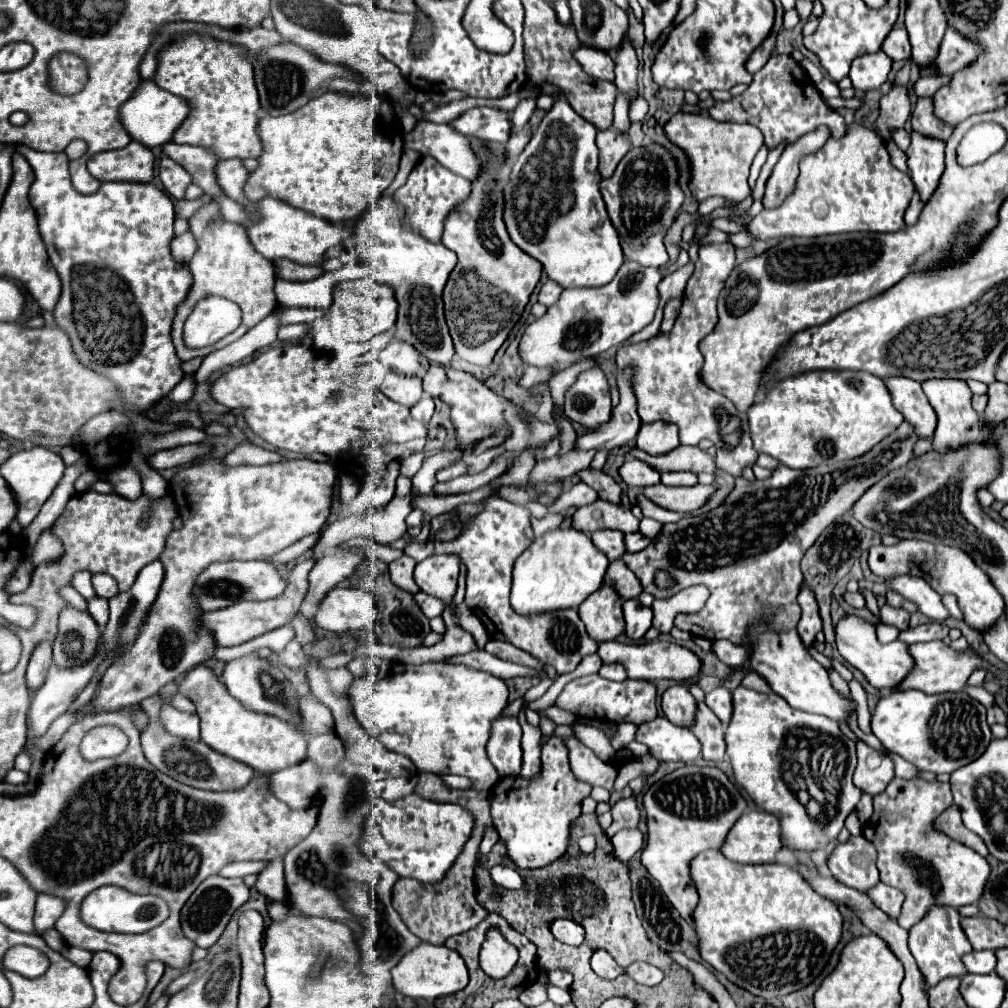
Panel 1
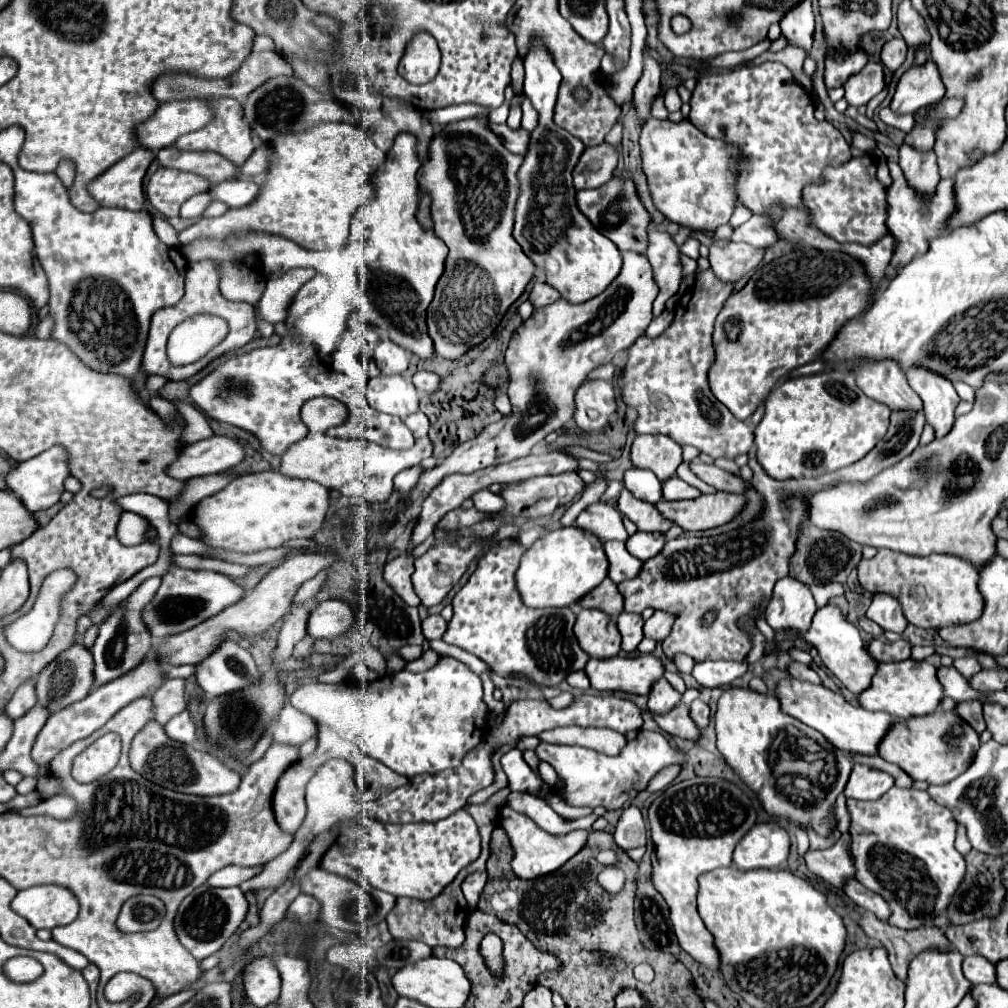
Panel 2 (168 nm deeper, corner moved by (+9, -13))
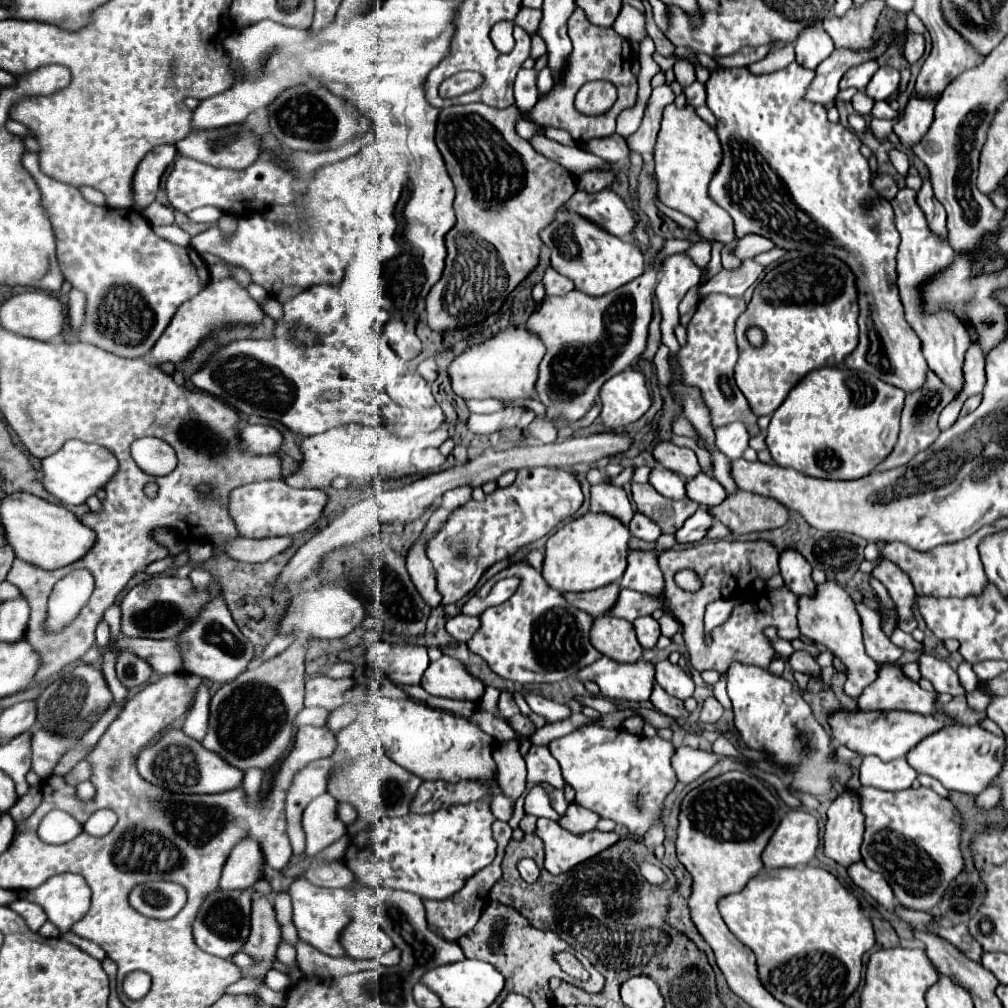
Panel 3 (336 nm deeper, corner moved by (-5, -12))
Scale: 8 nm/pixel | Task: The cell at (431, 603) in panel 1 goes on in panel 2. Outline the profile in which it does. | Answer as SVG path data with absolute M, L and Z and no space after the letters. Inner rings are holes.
M427 615L421 625L423 625L423 635L427 639L441 639L447 629L447 623L441 615Z

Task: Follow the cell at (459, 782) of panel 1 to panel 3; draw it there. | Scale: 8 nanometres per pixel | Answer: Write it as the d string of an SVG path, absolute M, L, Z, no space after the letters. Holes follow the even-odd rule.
M499 794L493 802L491 802L491 810L495 814L497 820L508 822L513 816L513 800L509 800L505 794Z

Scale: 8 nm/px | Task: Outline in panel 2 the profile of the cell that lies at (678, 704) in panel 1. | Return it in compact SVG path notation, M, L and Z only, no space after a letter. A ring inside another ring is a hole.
M661 679L653 685L649 693L649 711L653 715L665 715L669 713L677 703L681 701L681 693L677 693L667 679Z

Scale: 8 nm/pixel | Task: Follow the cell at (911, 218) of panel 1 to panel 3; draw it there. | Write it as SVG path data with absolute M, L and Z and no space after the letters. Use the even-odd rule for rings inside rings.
M789 64L783 70L771 72L771 74L761 74L755 76L751 74L747 68L715 68L709 70L709 80L705 82L705 90L707 90L707 106L713 110L713 114L717 116L717 136L721 140L721 148L723 148L723 158L719 168L715 170L711 182L709 182L709 196L729 212L729 216L735 222L735 236L743 238L747 234L759 234L769 238L777 248L785 248L785 250L801 250L807 254L813 252L821 252L821 254L833 254L835 258L843 260L851 272L855 274L855 286L857 286L857 296L859 296L859 346L845 358L845 366L853 368L853 370L863 370L869 372L897 388L903 388L905 392L911 392L915 388L919 388L919 384L923 384L923 372L927 372L927 362L923 358L921 352L921 344L919 338L915 336L913 328L907 324L905 314L903 314L903 304L899 300L899 290L895 284L895 252L899 246L899 232L893 224L893 208L889 204L889 200L881 198L869 184L869 164L867 158L861 154L861 140L855 136L855 132L851 132L849 128L841 126L841 124L831 124L827 120L827 110L821 104L811 104L807 100L803 100L803 92L807 90L807 84L813 80L813 72L803 72L803 68L799 68L799 64Z

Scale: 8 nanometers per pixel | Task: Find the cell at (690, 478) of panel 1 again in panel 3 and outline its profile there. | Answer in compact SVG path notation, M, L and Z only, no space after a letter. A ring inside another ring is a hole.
M701 472L695 478L687 480L687 496L691 500L695 500L697 504L703 504L703 506L711 508L711 506L721 504L723 498L727 498L727 492L715 478Z

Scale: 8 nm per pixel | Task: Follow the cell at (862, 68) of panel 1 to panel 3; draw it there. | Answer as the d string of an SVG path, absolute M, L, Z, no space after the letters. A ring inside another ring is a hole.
M881 66L867 84L865 92L873 100L887 100L897 90L897 86L899 86L899 70L893 66Z

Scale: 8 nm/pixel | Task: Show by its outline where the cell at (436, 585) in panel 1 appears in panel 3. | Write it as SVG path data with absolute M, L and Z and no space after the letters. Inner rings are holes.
M539 466L521 468L513 484L497 488L481 502L471 498L467 504L455 508L439 532L425 544L427 558L437 572L437 588L443 594L443 604L467 596L489 566L549 534L559 522L571 518L581 504L581 486L569 470Z

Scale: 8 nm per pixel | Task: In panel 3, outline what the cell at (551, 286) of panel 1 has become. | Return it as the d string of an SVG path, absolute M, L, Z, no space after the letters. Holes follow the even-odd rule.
M551 266L545 270L543 284L545 284L547 294L553 294L553 296L563 296L563 294L567 294L567 292L571 292L571 290L575 288L569 278L565 278L563 274L559 274L559 272L553 270Z

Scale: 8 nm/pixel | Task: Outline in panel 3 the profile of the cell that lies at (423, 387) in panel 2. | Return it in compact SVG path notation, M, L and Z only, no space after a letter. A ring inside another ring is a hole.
M427 358L423 360L419 366L417 366L417 372L431 384L435 382L435 376L437 376L437 366L435 366L435 360L433 358Z

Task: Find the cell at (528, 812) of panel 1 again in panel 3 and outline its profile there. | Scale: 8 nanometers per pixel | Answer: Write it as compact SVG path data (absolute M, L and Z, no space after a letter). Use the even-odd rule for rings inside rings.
M549 818L537 820L535 834L545 844L545 868L551 874L563 874L621 840L617 832L599 832L599 830L575 836Z

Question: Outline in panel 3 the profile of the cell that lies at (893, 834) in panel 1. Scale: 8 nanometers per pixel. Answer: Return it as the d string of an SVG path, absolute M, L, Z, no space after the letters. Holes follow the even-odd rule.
M859 788L863 796L865 840L861 858L867 868L885 876L895 898L915 910L929 910L939 902L947 884L963 870L959 850L961 818L957 808L929 788L909 788L885 792L879 788Z

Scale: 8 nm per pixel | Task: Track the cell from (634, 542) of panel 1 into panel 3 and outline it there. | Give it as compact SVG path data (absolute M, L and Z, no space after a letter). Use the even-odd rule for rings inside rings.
M699 506L699 510L695 512L695 516L691 516L683 528L679 528L677 532L677 542L699 542L707 536L707 530L713 526L713 516L709 514L709 508Z

